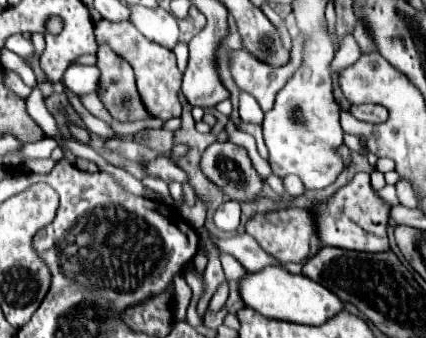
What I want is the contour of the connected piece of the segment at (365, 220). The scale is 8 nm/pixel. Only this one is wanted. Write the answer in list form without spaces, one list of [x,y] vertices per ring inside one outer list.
[[[357,173],[353,183],[339,189],[329,203],[313,207],[319,213],[319,239],[323,245],[351,249],[351,251],[365,251],[365,253],[385,253],[389,251],[387,243],[387,219],[389,219],[389,205],[373,193],[369,183],[369,173]]]

